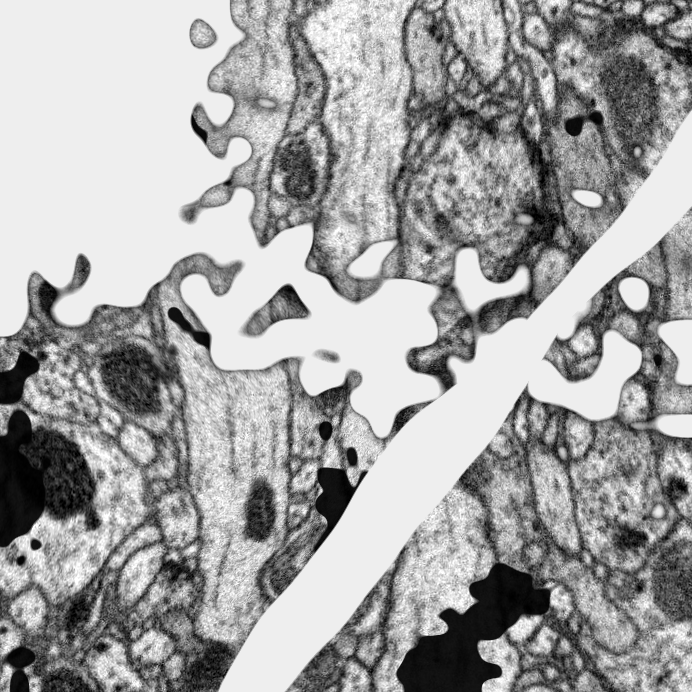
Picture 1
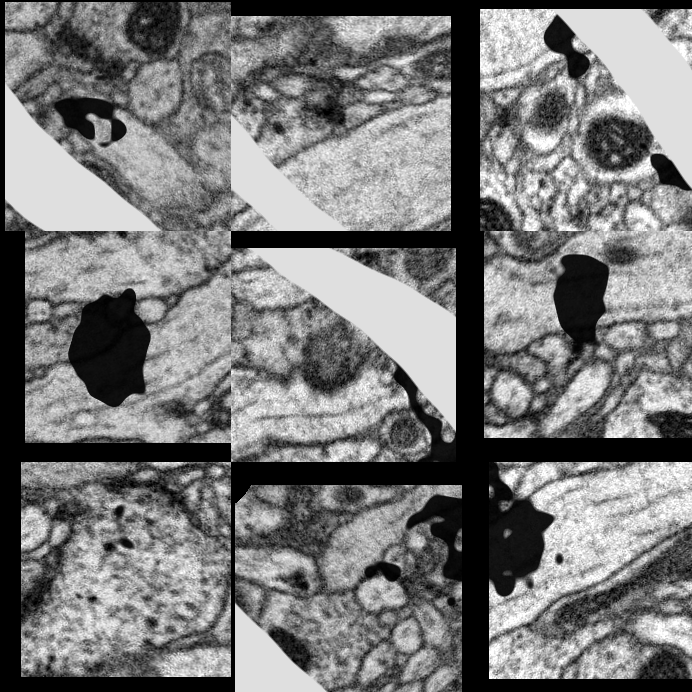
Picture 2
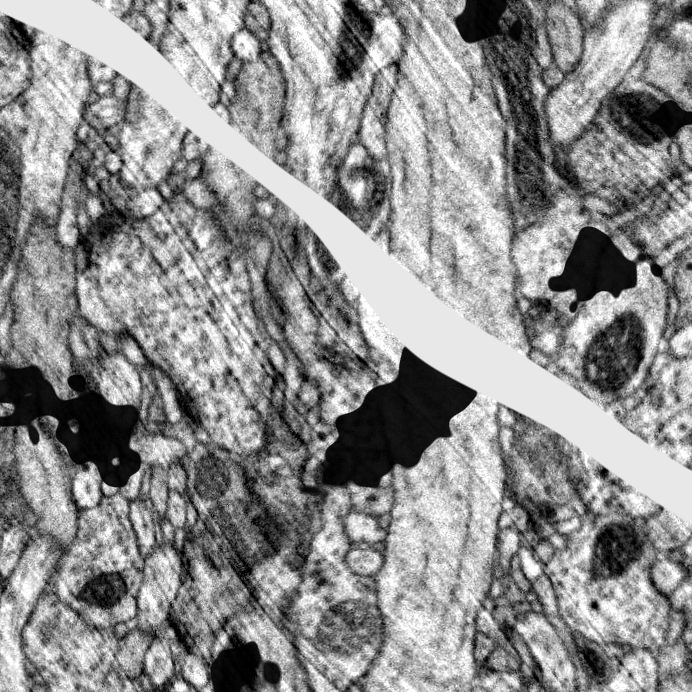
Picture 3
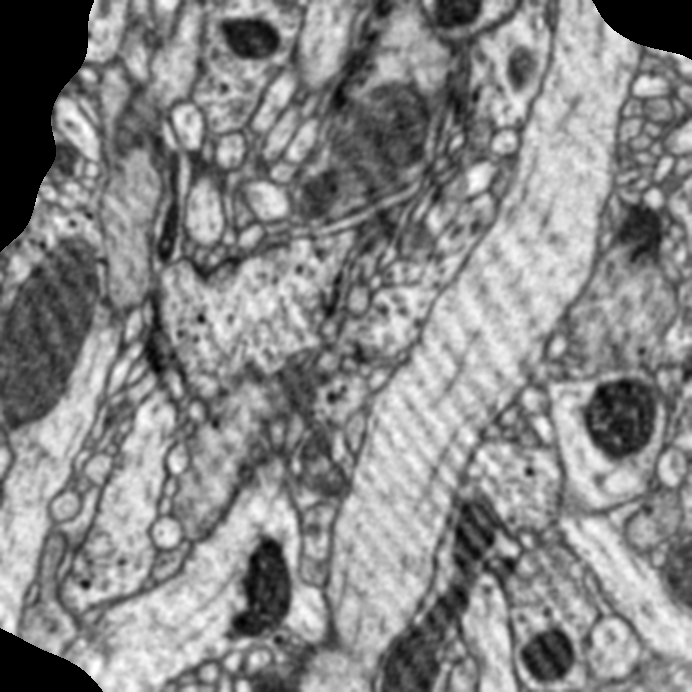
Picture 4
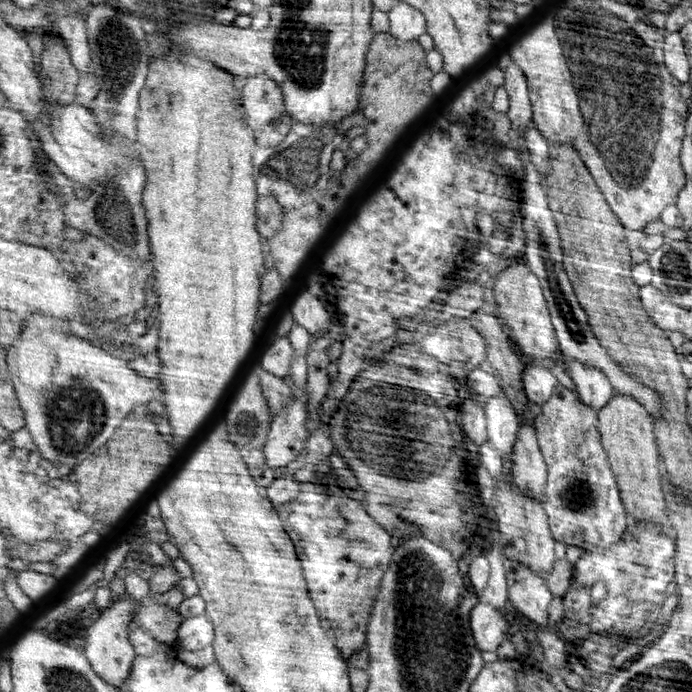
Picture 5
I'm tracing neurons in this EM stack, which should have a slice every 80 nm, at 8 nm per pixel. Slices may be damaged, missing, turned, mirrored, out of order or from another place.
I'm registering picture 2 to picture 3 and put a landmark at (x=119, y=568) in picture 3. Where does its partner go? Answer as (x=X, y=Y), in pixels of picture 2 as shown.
(x=316, y=663)

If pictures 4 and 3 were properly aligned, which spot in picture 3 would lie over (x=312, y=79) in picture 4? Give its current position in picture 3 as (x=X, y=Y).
(x=161, y=566)

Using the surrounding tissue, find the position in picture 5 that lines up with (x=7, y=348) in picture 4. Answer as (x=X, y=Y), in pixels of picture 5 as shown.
(x=636, y=39)

